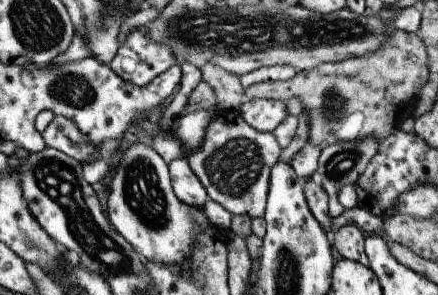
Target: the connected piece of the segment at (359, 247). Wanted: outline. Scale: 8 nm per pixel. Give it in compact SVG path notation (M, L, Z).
M347 224L340 227L331 239L332 247L337 249L345 260L353 260L368 266L368 257L365 253L365 238L363 233L355 224Z

